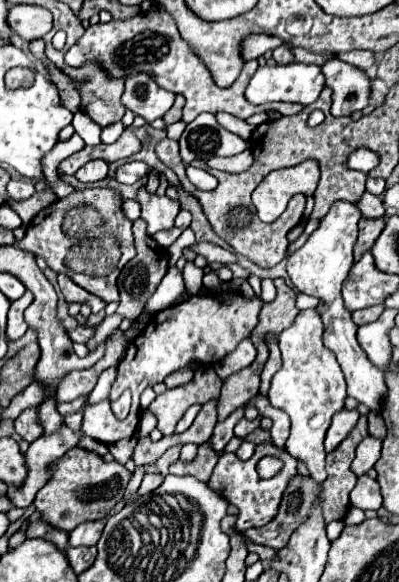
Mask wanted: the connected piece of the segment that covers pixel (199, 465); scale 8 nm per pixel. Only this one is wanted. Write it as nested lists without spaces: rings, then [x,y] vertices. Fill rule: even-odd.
[[[203,444],[203,446],[199,446],[199,454],[197,454],[197,458],[193,462],[185,464],[185,462],[179,460],[179,462],[171,464],[169,472],[171,474],[179,474],[179,476],[191,474],[191,476],[195,476],[201,482],[209,482],[211,470],[215,468],[215,464],[217,464],[217,454],[211,450],[211,446]]]

